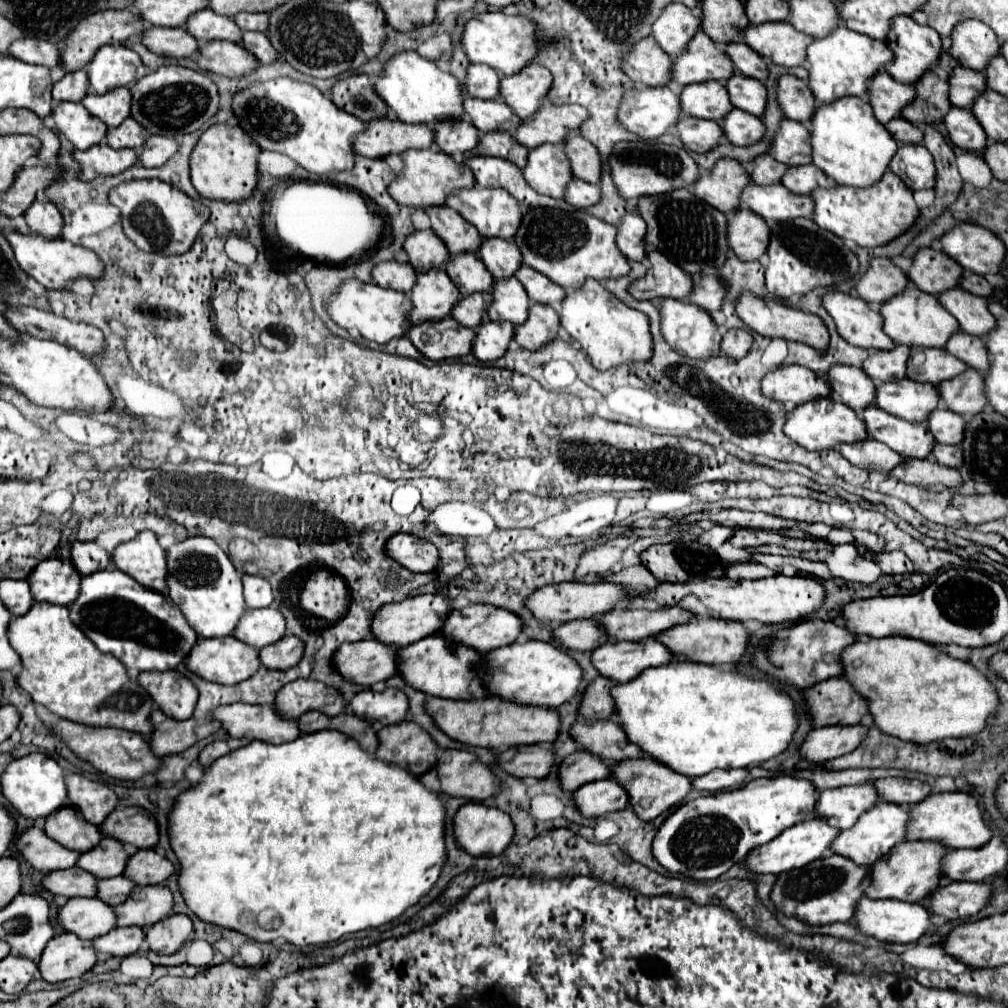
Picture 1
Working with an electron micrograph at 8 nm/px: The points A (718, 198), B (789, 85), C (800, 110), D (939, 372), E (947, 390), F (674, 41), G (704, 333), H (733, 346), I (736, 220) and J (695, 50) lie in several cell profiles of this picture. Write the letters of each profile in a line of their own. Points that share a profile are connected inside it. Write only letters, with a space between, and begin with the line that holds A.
A
B C
D
E
F
G
H
I
J

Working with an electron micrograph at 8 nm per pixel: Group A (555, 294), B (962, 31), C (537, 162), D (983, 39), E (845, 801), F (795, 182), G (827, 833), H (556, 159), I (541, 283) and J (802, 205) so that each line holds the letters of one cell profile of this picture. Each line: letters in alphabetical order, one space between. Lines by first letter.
A I
B D
C H
E
F
G
J

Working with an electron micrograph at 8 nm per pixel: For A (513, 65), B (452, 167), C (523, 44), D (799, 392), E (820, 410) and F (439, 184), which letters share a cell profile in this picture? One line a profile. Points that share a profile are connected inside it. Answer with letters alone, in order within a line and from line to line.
A C
B F
D
E

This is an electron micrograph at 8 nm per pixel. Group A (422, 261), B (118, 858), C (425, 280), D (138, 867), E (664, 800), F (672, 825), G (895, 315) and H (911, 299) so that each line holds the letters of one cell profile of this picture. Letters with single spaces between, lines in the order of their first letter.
A
B
C
D
E
F
G H

